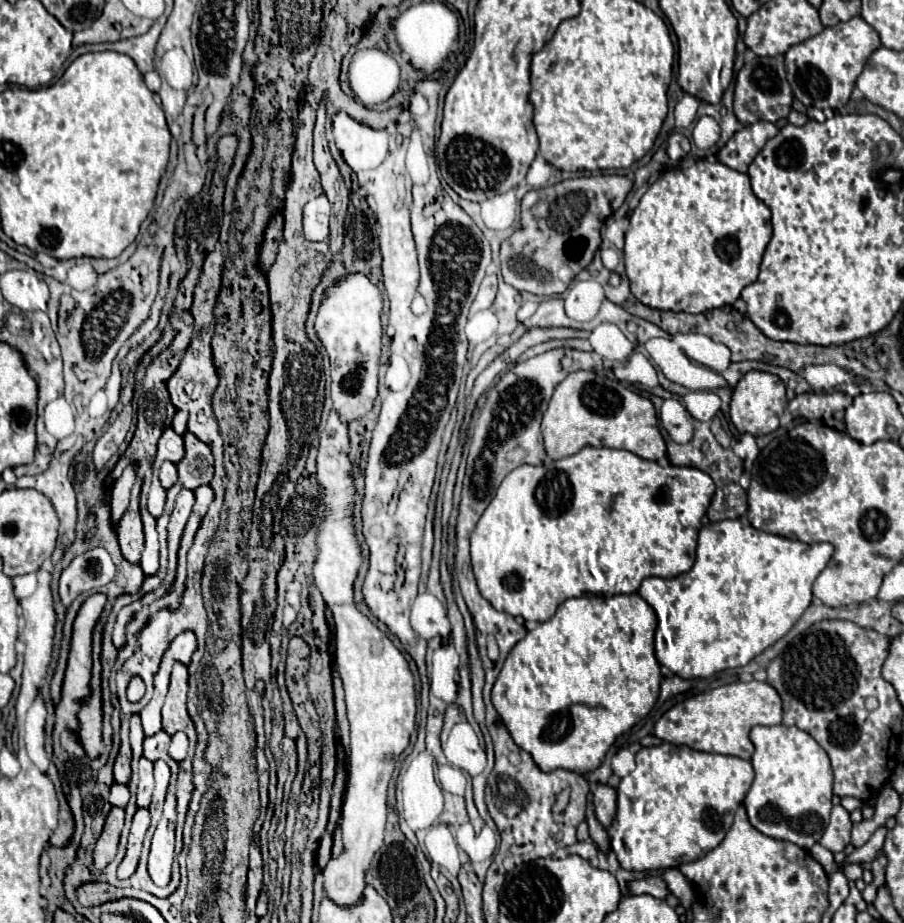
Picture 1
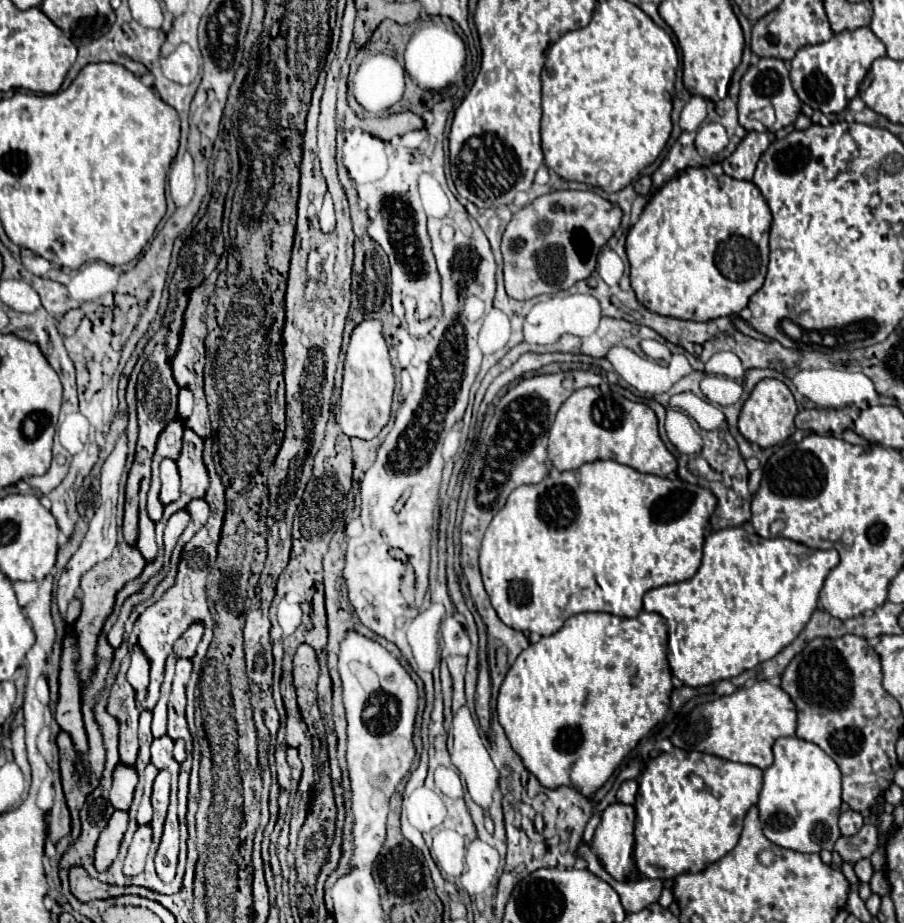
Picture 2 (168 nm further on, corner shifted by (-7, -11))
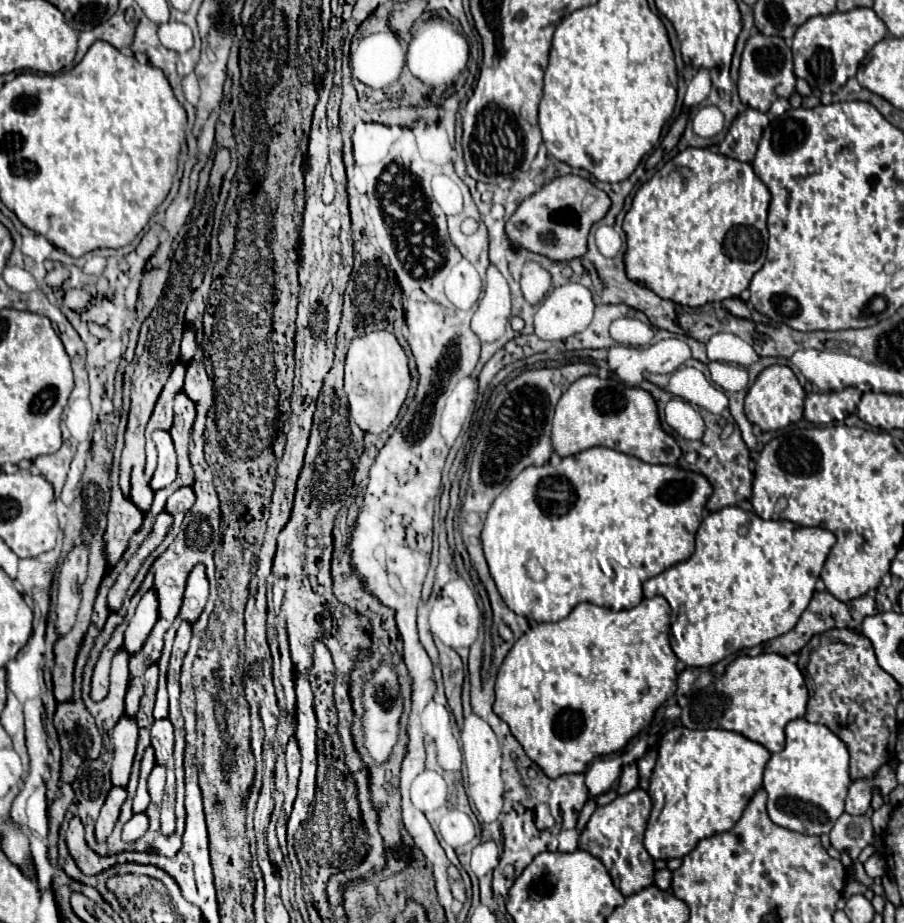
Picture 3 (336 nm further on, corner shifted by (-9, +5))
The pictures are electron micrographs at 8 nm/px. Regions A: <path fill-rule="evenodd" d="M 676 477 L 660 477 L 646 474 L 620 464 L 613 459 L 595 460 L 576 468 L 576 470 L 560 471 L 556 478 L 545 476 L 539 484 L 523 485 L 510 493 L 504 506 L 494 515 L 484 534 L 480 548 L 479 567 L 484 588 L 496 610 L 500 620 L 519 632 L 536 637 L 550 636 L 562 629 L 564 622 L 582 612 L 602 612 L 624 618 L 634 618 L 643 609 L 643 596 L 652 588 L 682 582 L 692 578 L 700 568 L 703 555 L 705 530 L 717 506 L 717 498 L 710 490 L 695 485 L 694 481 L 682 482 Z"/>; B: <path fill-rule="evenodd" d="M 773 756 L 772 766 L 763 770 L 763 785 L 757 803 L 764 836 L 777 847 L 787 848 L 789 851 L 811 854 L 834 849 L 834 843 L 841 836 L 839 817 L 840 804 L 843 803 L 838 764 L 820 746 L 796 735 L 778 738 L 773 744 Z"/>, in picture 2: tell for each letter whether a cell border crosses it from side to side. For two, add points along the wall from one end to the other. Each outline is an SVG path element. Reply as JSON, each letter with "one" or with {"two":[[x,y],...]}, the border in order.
{"A":"one","B":"one"}

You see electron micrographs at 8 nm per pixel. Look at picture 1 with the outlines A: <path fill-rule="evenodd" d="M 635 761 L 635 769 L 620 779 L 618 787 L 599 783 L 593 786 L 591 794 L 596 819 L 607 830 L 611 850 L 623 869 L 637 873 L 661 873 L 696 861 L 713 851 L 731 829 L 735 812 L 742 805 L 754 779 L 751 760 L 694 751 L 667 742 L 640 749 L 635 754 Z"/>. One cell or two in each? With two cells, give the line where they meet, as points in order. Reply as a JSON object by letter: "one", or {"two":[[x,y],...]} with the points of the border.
{"A":{"two":[[616,788],[616,807],[607,829]]}}

